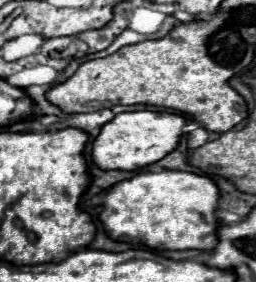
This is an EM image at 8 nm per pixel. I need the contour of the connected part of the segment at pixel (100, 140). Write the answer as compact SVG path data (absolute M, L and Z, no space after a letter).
M139 110L117 114L111 122L107 122L101 128L101 134L93 140L93 160L103 170L127 170L127 172L141 170L163 160L179 146L185 124L187 124L185 116L167 110L163 112Z

